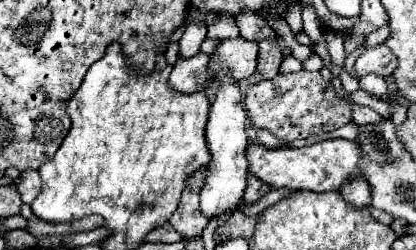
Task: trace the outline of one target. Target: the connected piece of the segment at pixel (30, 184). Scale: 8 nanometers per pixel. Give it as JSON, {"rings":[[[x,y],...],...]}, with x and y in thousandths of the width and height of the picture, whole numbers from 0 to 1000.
{"rings":[[[55,684],[50,708],[55,708],[55,724],[41,732],[41,756],[50,772],[50,804],[65,812],[65,820],[75,820],[79,796],[99,764],[99,708],[94,708],[89,684]]]}

